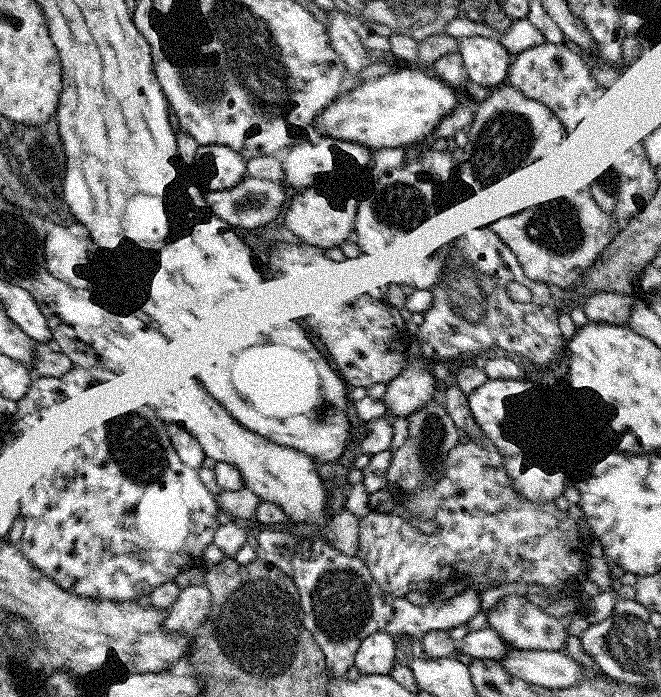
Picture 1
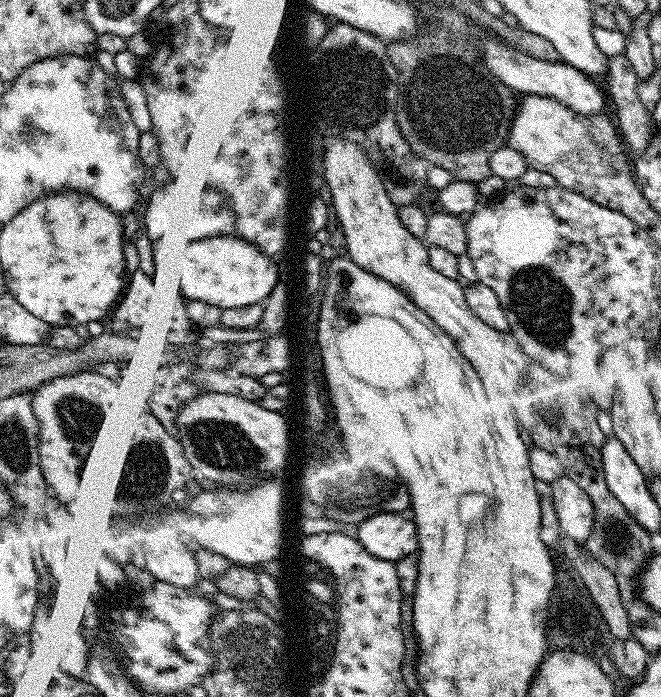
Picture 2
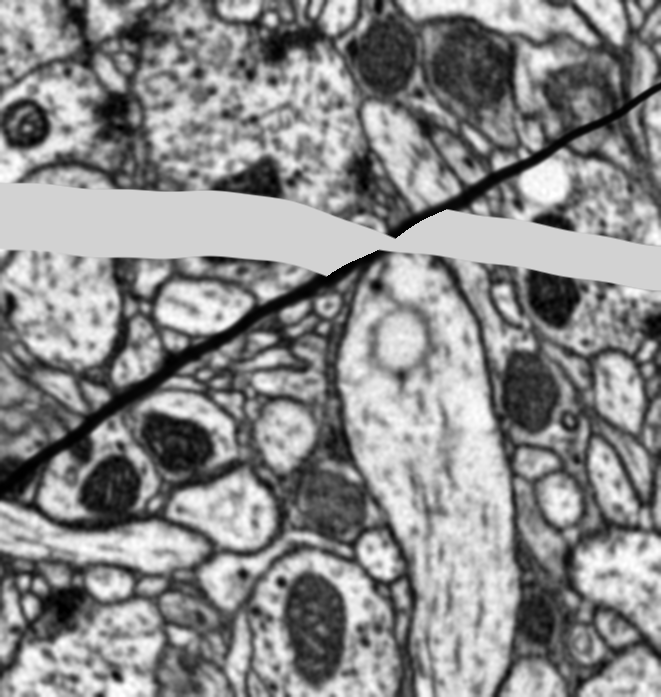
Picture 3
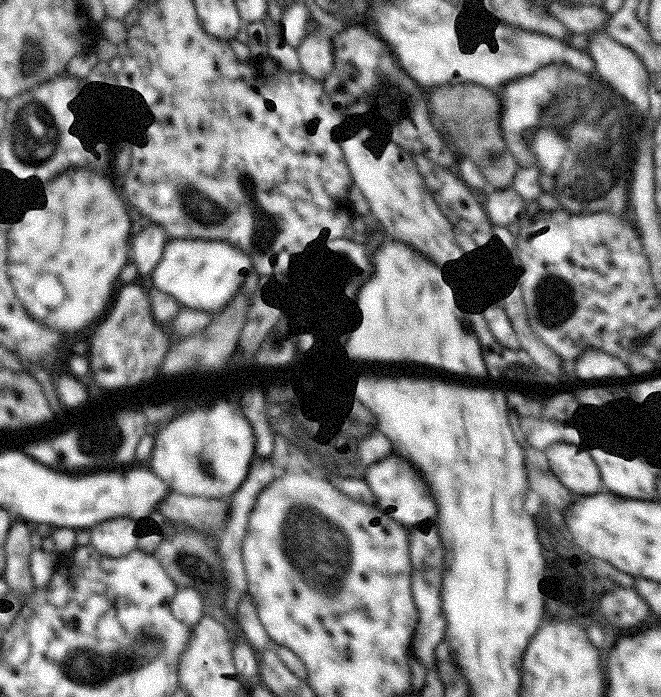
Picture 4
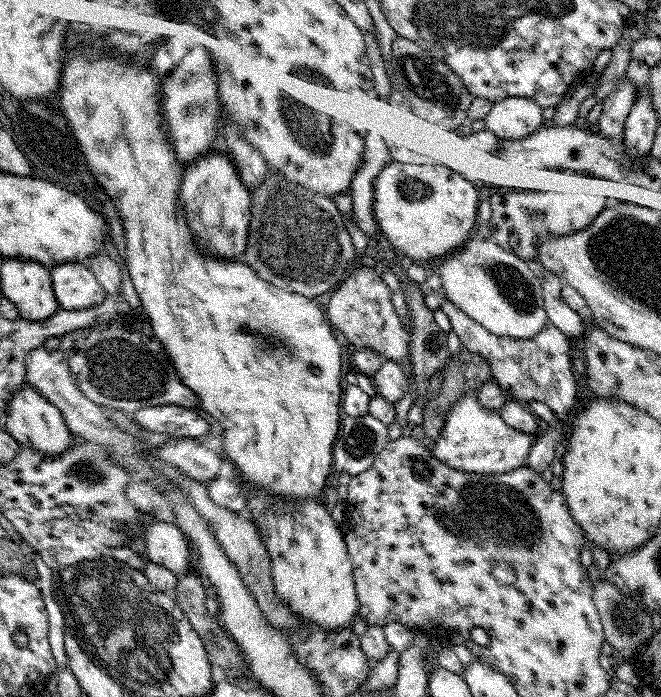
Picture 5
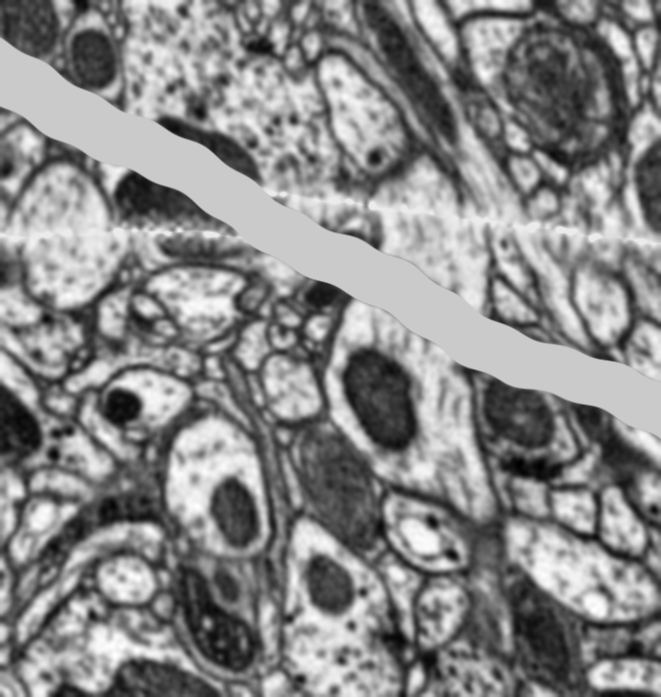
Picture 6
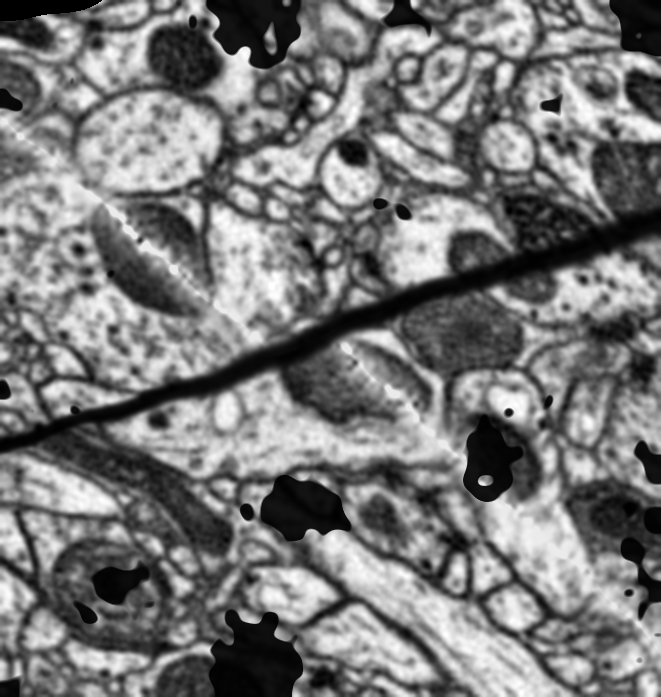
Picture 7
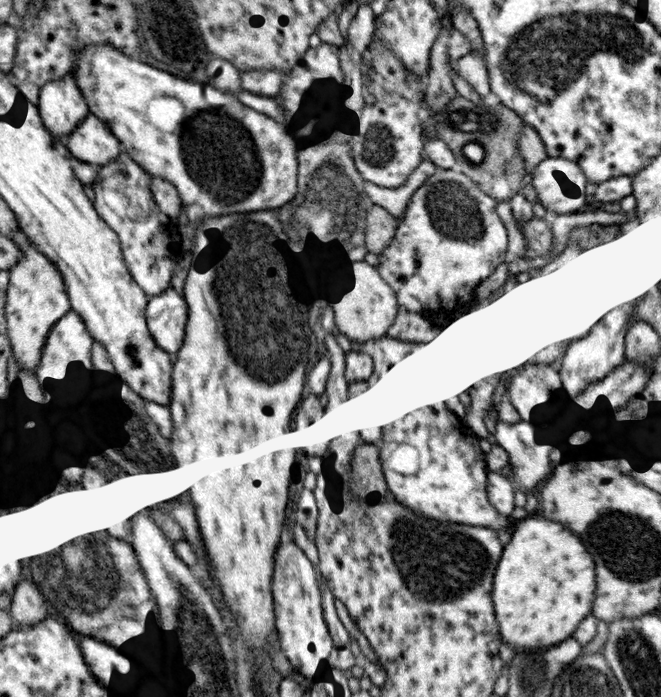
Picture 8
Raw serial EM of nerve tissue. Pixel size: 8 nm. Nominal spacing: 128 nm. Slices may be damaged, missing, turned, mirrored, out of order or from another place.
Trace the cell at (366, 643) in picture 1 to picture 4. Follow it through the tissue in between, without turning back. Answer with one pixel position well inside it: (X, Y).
(316, 56)

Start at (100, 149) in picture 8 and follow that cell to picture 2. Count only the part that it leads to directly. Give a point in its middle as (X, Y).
(575, 512)

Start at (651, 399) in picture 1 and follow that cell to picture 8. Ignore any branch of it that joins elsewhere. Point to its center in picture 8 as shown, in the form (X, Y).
(543, 588)

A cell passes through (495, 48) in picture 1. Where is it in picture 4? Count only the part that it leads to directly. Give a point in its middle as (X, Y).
(121, 537)

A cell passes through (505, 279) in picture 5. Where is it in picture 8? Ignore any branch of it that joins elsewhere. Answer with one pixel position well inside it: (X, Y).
(537, 395)

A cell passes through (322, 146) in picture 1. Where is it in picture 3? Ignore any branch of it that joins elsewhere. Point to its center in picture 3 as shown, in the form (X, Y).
(239, 511)

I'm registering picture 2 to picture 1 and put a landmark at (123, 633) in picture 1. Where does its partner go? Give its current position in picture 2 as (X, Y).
(586, 164)

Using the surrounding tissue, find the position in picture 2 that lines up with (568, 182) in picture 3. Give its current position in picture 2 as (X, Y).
(562, 224)

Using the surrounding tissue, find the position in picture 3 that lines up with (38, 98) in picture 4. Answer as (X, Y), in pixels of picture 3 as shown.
(24, 93)

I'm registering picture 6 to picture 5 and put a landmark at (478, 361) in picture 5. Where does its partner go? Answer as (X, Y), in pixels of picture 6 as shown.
(186, 348)

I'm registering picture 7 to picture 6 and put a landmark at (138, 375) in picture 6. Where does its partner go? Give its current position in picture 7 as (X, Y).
(331, 183)

